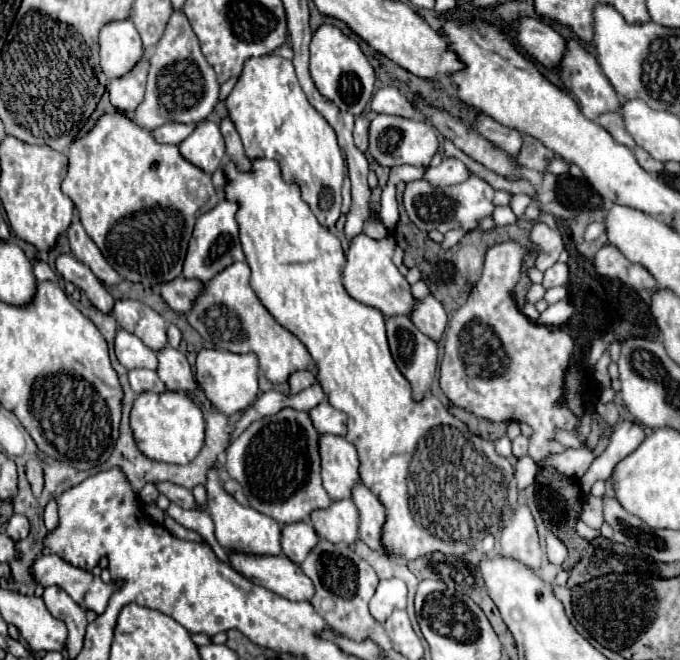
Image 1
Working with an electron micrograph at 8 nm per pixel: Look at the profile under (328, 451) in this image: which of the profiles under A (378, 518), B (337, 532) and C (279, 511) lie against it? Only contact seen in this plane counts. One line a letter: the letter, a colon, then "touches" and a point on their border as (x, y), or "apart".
A: touches (352, 489)
B: touches (341, 499)
C: touches (320, 470)

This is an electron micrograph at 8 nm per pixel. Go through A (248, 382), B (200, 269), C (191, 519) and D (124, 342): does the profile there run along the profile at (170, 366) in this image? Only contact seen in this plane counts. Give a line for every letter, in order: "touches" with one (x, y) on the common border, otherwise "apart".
A: touches (196, 379)
B: apart
C: apart
D: touches (157, 361)

